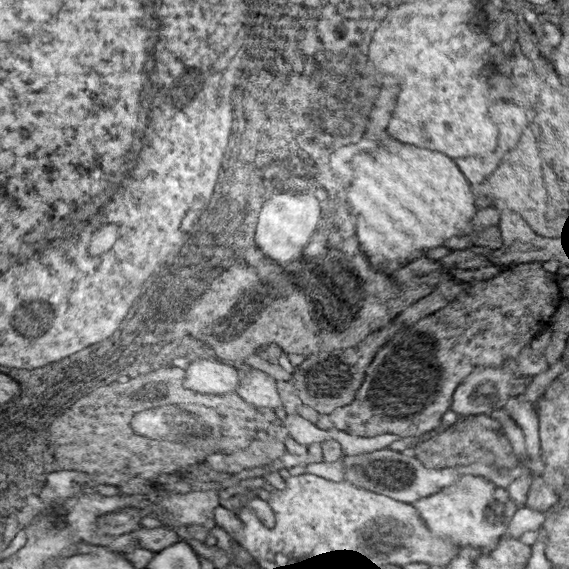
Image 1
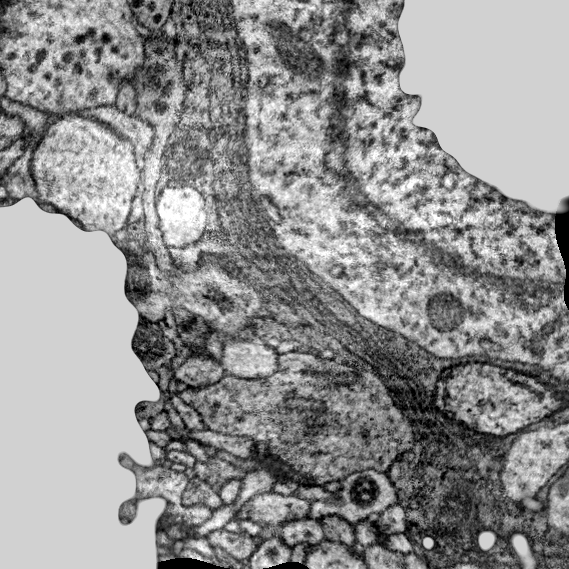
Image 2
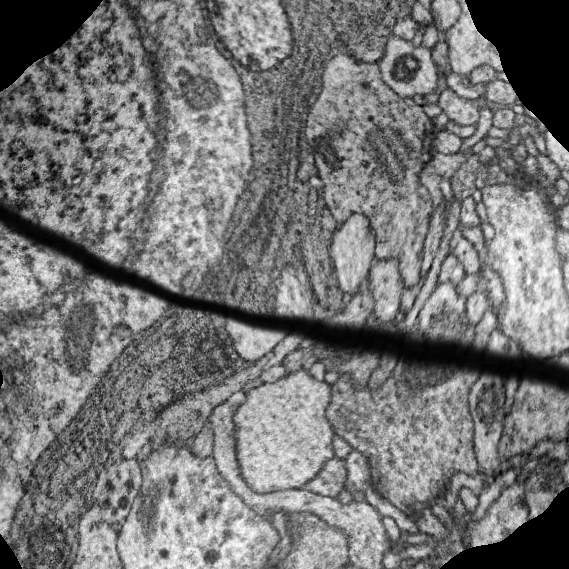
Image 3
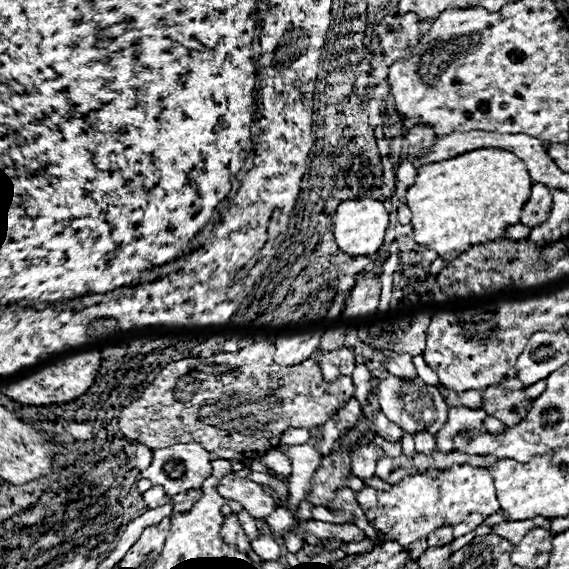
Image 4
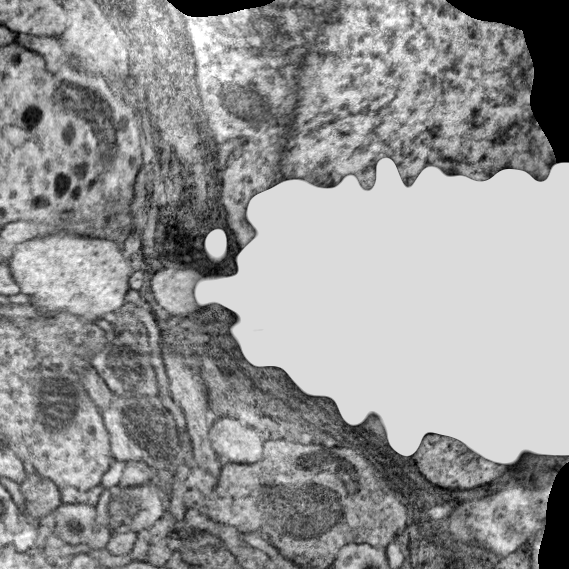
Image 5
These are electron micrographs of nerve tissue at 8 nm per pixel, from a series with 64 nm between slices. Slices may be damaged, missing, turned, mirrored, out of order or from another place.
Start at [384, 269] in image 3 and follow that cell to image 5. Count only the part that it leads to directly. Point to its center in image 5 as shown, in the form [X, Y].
[199, 481]

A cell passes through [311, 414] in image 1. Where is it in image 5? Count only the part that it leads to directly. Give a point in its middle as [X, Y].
[132, 476]

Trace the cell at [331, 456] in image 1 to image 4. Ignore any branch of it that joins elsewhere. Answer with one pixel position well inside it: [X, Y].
[424, 445]

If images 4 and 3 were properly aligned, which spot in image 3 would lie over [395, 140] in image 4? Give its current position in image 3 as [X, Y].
[201, 413]

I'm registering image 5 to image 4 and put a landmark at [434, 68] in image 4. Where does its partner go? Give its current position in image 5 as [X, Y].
[102, 129]

